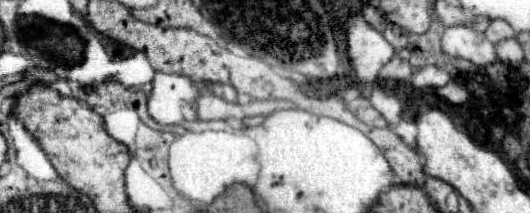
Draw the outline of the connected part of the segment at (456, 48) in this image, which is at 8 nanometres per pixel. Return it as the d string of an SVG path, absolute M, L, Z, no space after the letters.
M449 26L441 36L441 50L449 56L465 58L479 68L493 64L497 60L493 44L483 32L469 26Z

